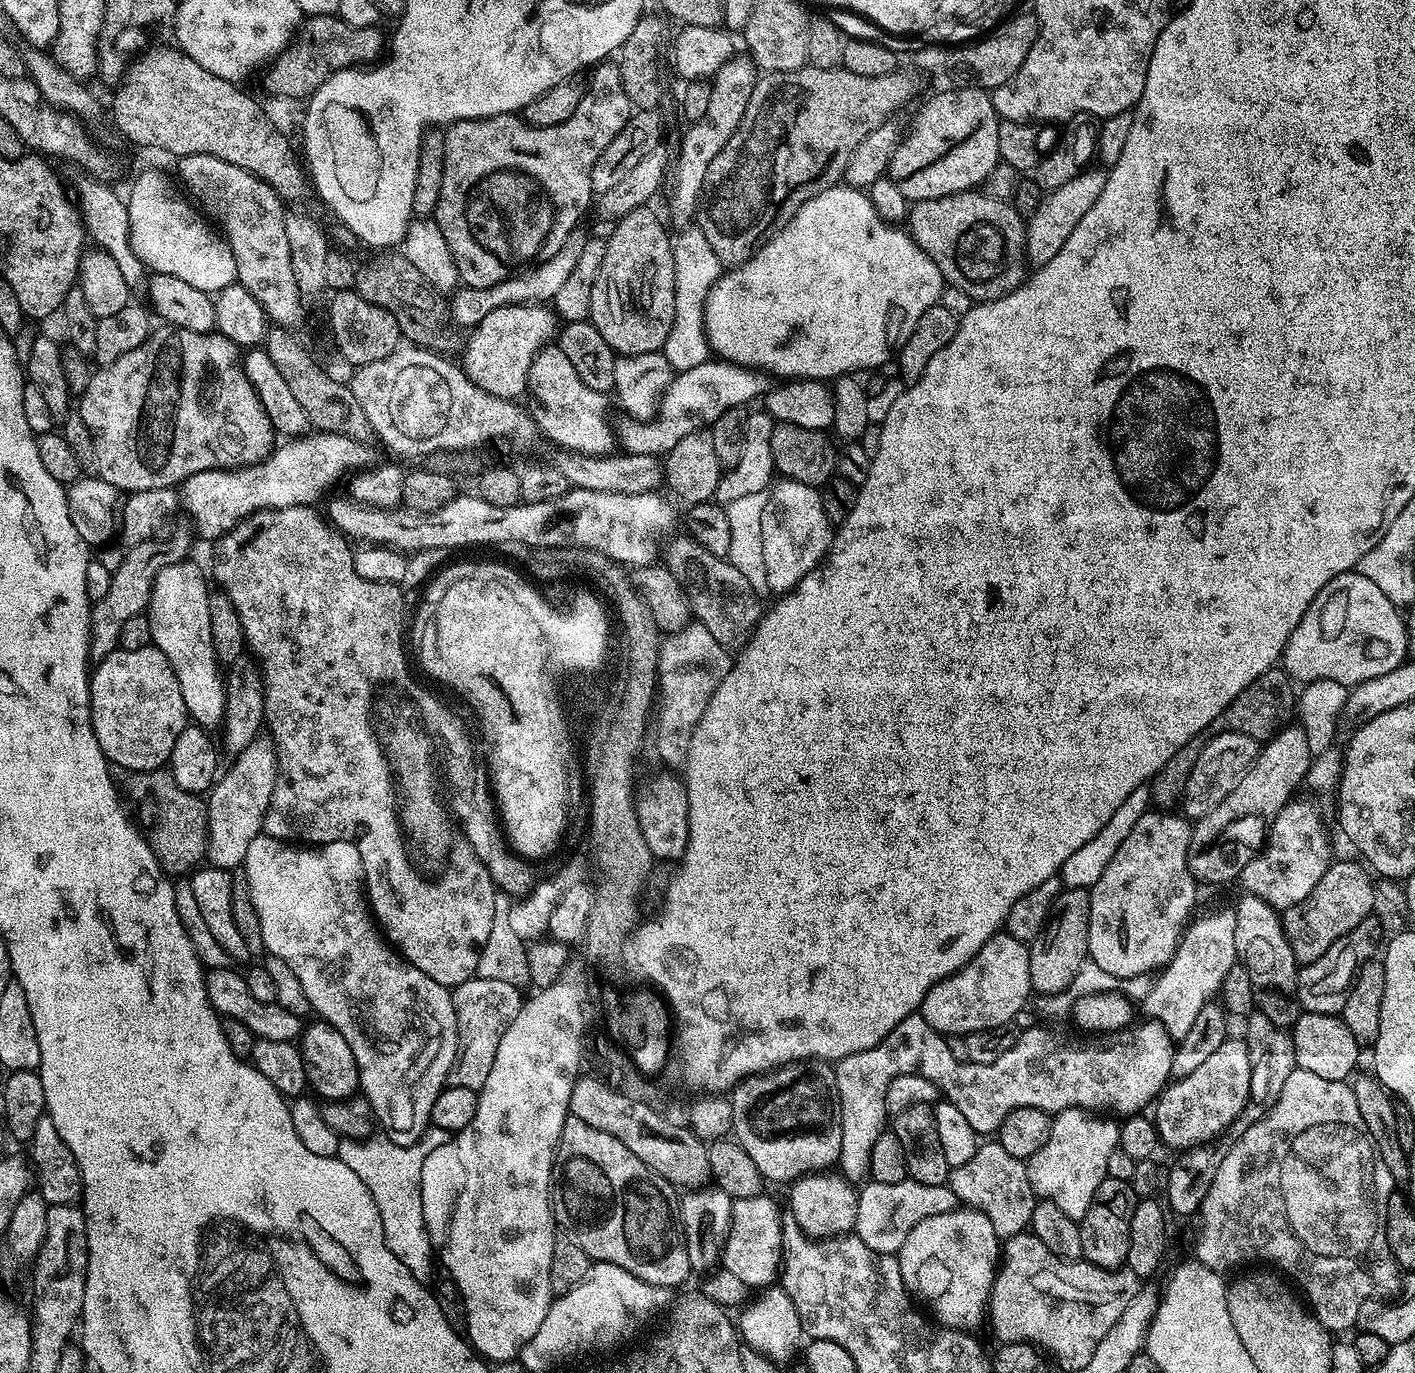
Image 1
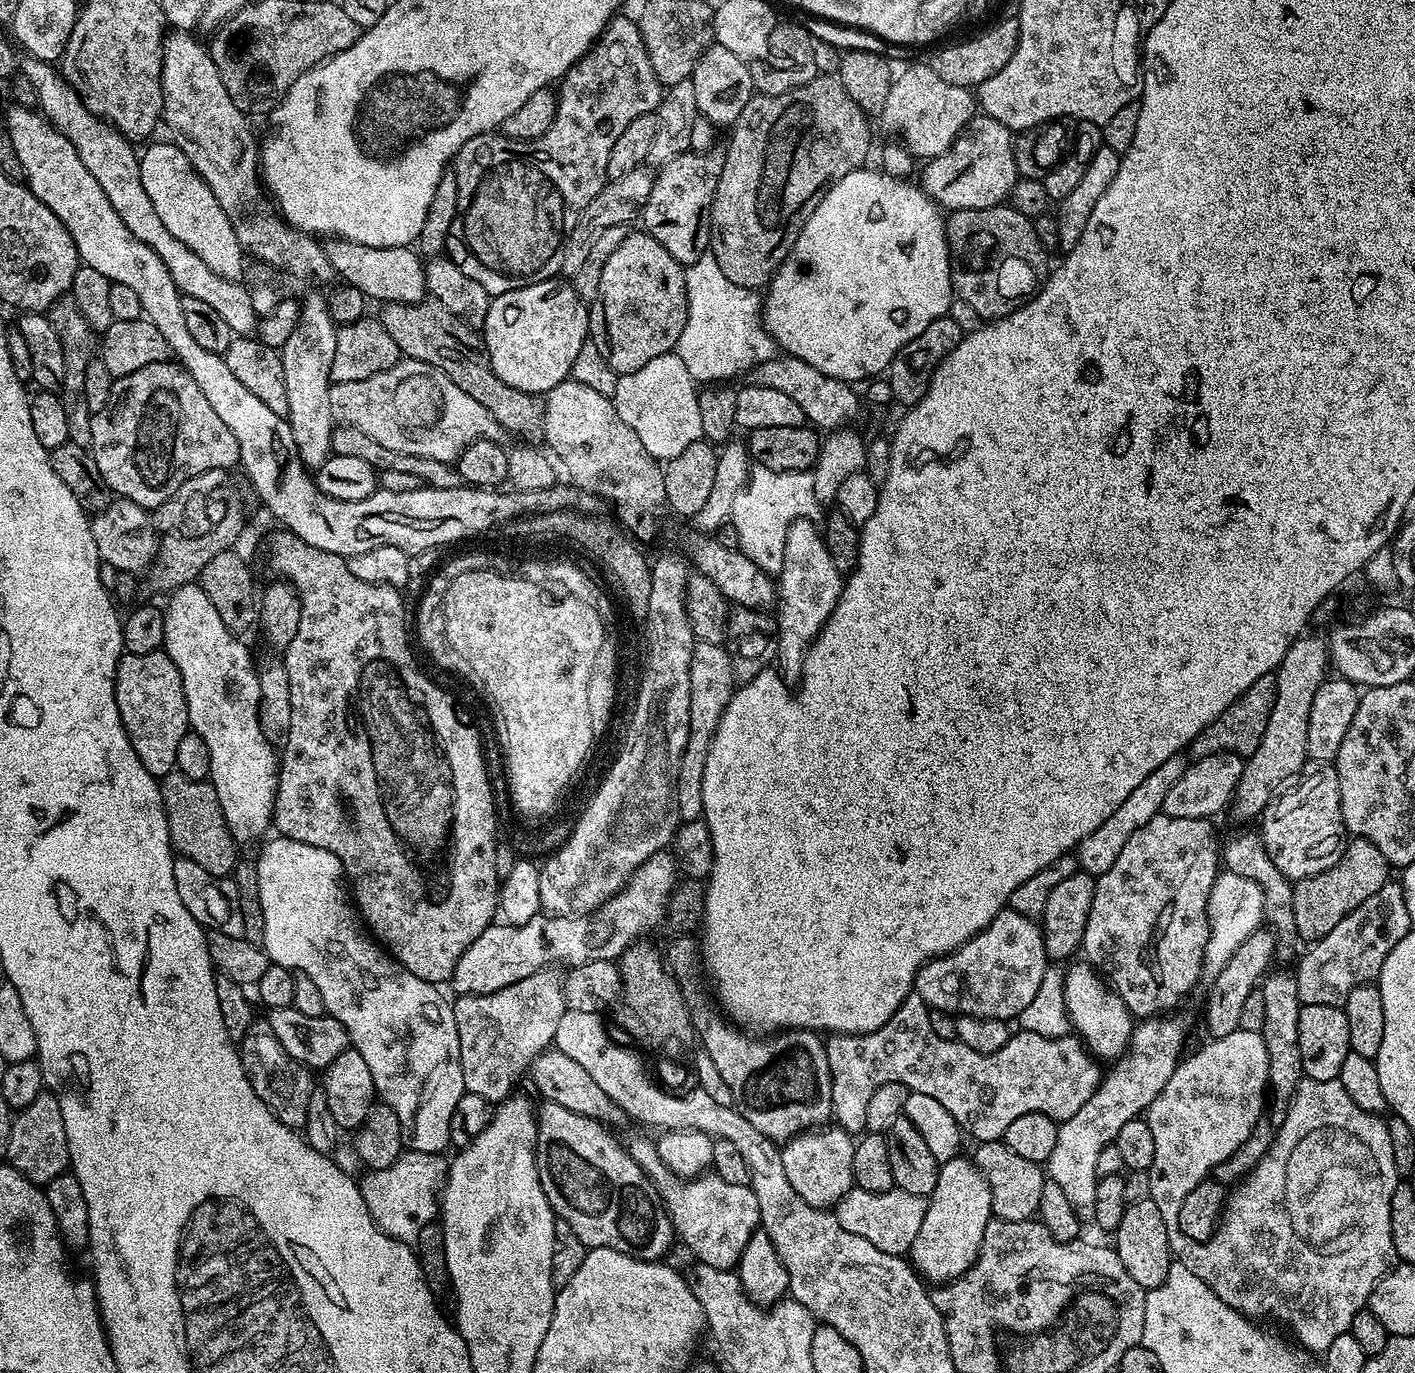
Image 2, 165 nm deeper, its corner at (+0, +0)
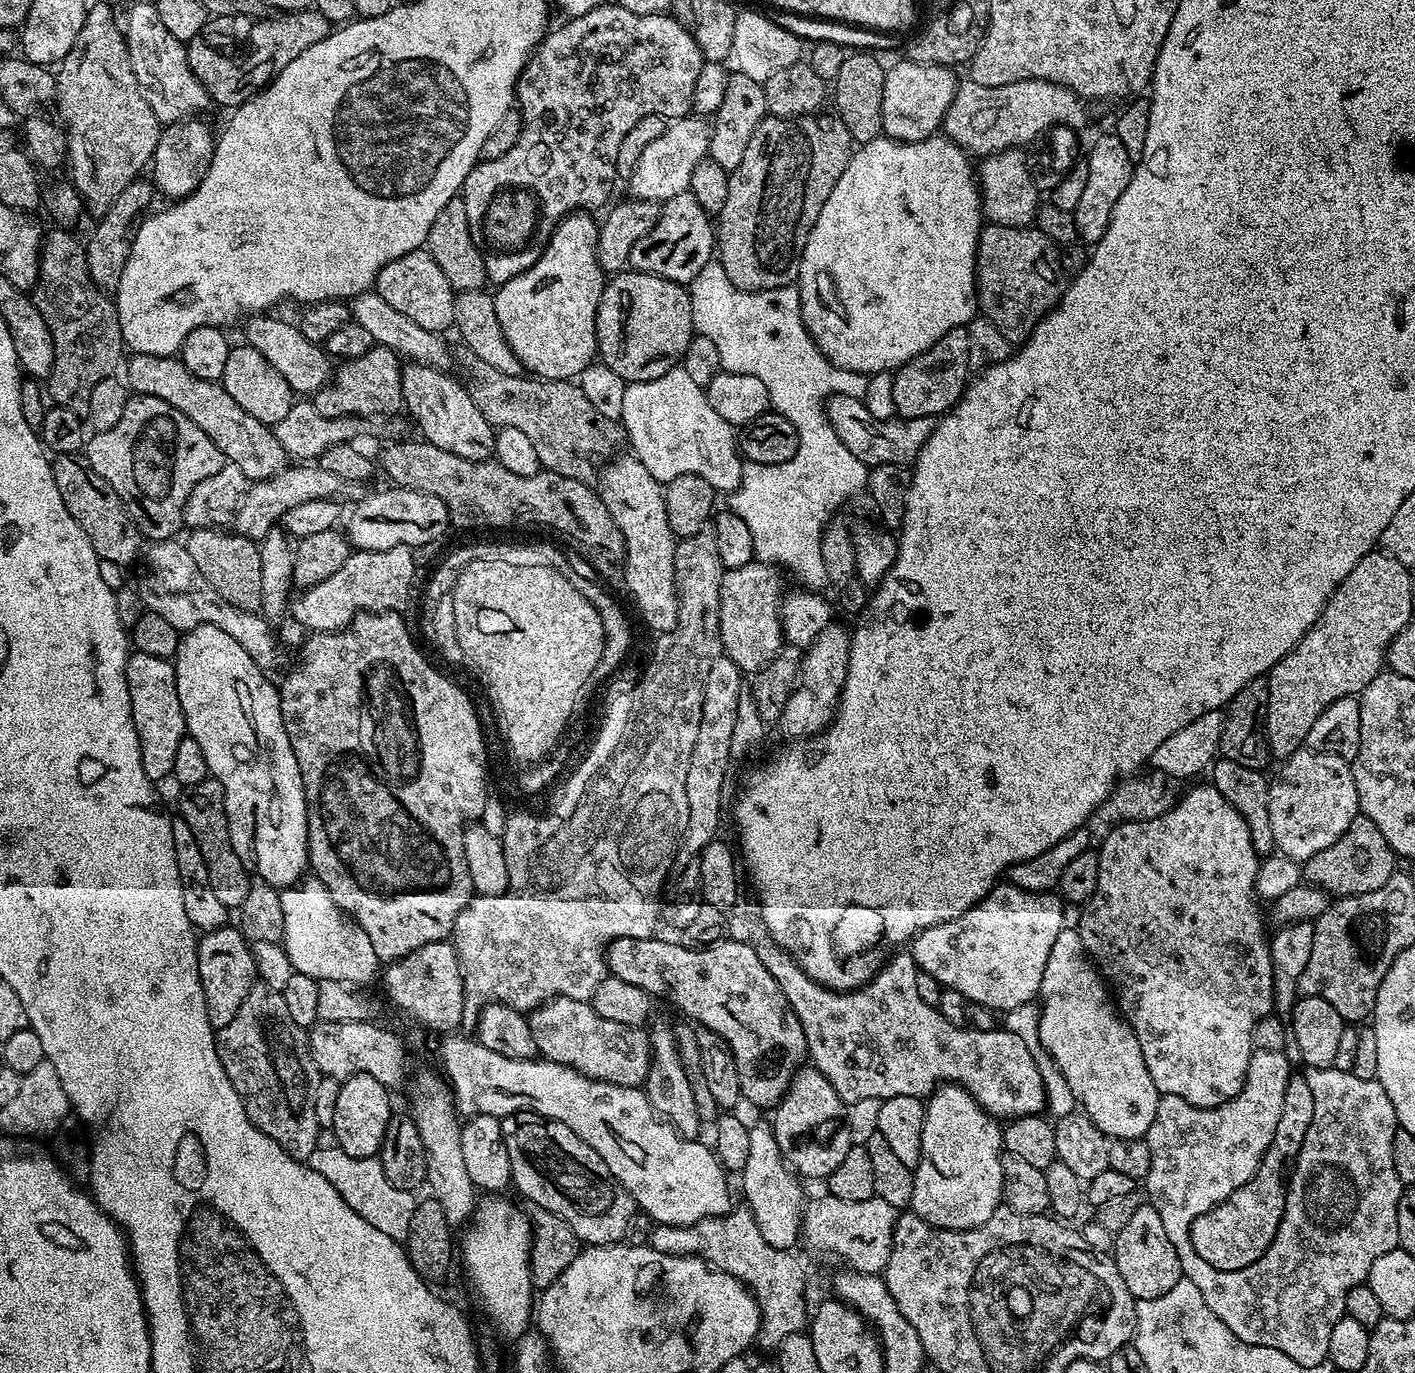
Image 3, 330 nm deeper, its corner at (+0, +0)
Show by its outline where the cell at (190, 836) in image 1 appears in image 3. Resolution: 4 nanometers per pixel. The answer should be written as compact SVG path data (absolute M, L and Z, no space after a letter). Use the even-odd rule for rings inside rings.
M209 778L183 789L179 794L181 796L178 816L186 822L186 826L190 826L198 842L198 850L202 850L202 858L206 858L208 885L214 890L215 896L222 901L222 906L230 910L239 910L242 902L246 902L252 876L242 858L234 854L234 846L230 842L224 787L218 781Z

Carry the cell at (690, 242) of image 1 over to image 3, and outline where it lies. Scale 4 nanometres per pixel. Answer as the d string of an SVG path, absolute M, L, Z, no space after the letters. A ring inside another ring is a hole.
M713 258L709 264L702 266L702 270L698 270L698 274L692 280L688 288L688 297L690 298L690 306L692 307L692 327L697 333L706 338L710 338L710 342L714 342L714 346L718 349L720 355L720 366L723 371L737 372L738 374L754 374L754 378L759 378L760 381L766 382L766 394L768 395L768 403L771 411L776 412L780 416L786 417L794 426L794 430L798 430L800 435L800 445L794 454L794 458L790 458L784 464L753 464L745 463L744 473L740 479L740 484L736 487L736 491L731 493L730 511L738 514L738 518L742 518L742 522L746 522L746 527L750 529L750 534L754 537L754 550L756 551L756 560L779 566L785 573L789 572L794 579L797 580L797 585L803 586L808 590L823 589L823 584L826 584L828 575L826 574L826 566L822 562L822 554L820 553L820 536L824 529L829 527L832 516L832 511L835 508L840 508L847 502L851 496L856 496L859 492L863 493L868 487L869 465L864 464L858 458L854 458L854 454L850 454L850 450L846 450L846 446L842 446L842 438L838 438L838 434L834 430L832 423L828 421L826 411L826 401L830 396L859 396L863 398L866 394L866 382L868 376L863 372L851 372L850 370L842 370L838 366L834 366L822 354L822 350L818 350L818 346L814 342L814 338L806 330L806 326L802 322L802 306L800 305L800 290L796 284L787 284L781 288L774 290L766 290L765 292L743 292L738 286L734 286L734 282L730 282L730 278L726 278L726 270L722 267L719 259Z

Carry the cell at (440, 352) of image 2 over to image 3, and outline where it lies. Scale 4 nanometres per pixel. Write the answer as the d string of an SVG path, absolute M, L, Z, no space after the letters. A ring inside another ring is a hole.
M473 359L471 363L476 385L471 385L470 391L478 410L482 410L484 417L497 430L522 430L522 434L526 434L534 445L543 471L591 485L598 476L596 456L611 457L617 451L615 448L625 443L623 424L602 418L602 414L590 406L586 394L582 394L579 383L527 378L522 374L507 376L486 366L486 362L481 360Z

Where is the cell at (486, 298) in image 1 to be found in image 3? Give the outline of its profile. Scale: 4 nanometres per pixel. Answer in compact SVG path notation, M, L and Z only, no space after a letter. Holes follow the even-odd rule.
M695 114L680 117L665 127L661 137L650 142L646 150L642 150L642 158L638 158L638 166L634 166L626 184L632 187L631 195L638 200L663 202L678 194L689 191L690 174L694 174L694 166L708 156L708 147L713 129L707 119Z

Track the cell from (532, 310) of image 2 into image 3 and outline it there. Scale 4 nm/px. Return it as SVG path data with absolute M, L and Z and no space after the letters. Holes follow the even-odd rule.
M584 210L565 216L552 231L538 262L494 292L498 326L502 326L510 350L520 359L521 369L529 368L541 380L572 380L598 356L596 311L606 274L596 257L600 229L597 217L592 216Z

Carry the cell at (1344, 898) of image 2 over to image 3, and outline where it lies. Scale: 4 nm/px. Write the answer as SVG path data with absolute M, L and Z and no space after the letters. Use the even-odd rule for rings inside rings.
M1357 814L1346 834L1342 834L1334 846L1326 846L1326 850L1318 850L1314 858L1303 861L1302 876L1307 883L1327 892L1329 897L1357 896L1386 886L1388 879L1397 871L1396 863L1398 857L1386 838L1382 838L1382 830L1378 830L1370 818Z

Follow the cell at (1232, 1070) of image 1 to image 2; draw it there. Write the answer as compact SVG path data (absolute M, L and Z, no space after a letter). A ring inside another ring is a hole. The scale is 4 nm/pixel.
M1234 1030L1234 1034L1226 1034L1226 1038L1217 1040L1209 1039L1208 1044L1204 1044L1193 1056L1185 1055L1180 1061L1180 1065L1170 1074L1170 1082L1162 1086L1162 1094L1154 1098L1154 1102L1148 1107L1146 1119L1150 1126L1150 1134L1154 1134L1154 1162L1148 1167L1148 1177L1150 1178L1150 1190L1148 1199L1158 1206L1158 1211L1162 1214L1162 1222L1166 1222L1167 1238L1170 1239L1170 1246L1173 1257L1186 1270L1198 1276L1214 1294L1218 1294L1221 1300L1236 1312L1242 1313L1251 1320L1258 1318L1274 1318L1282 1325L1286 1326L1294 1339L1298 1340L1303 1349L1314 1354L1322 1354L1329 1348L1330 1343L1342 1333L1349 1331L1354 1316L1366 1308L1370 1294L1374 1286L1388 1272L1391 1272L1396 1260L1394 1242L1390 1234L1390 1198L1394 1194L1398 1183L1398 1173L1394 1166L1394 1150L1390 1150L1390 1134L1388 1125L1379 1115L1362 1110L1346 1094L1346 1090L1341 1086L1339 1079L1318 1082L1307 1078L1301 1080L1297 1092L1292 1095L1292 1102L1288 1105L1288 1113L1284 1115L1282 1121L1275 1129L1276 1137L1272 1140L1272 1145L1264 1152L1264 1157L1252 1168L1252 1173L1237 1186L1231 1189L1227 1197L1222 1213L1222 1219L1210 1240L1198 1240L1186 1237L1179 1225L1178 1210L1182 1210L1182 1202L1186 1199L1186 1194L1194 1190L1202 1181L1209 1179L1213 1175L1219 1164L1224 1164L1248 1139L1252 1136L1252 1131L1256 1128L1260 1116L1266 1112L1266 1097L1269 1095L1268 1087L1268 1051L1263 1035L1250 1030Z

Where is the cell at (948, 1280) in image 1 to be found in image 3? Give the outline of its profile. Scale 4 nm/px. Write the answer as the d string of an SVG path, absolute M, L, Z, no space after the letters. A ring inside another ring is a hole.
M941 1084L924 1105L922 1158L914 1170L911 1211L933 1228L964 1232L982 1226L1004 1199L1000 1161L1003 1146L997 1117L991 1116L965 1088Z

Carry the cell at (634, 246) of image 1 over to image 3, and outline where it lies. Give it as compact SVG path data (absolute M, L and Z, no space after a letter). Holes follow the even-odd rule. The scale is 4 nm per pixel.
M625 270L605 283L596 311L599 359L628 384L662 378L677 367L694 335L688 288L661 276Z

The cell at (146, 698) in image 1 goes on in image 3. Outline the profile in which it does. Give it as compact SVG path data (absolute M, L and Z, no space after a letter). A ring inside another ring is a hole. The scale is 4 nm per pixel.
M133 651L126 666L126 686L130 690L134 730L142 750L142 770L154 782L167 781L174 770L178 742L186 734L182 702L178 702L175 663L171 659L154 658L154 654Z

